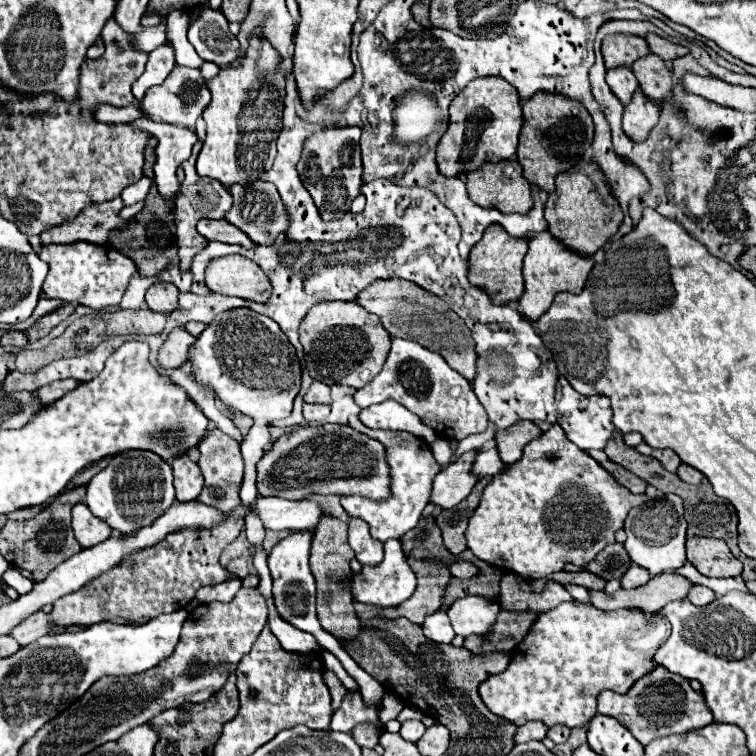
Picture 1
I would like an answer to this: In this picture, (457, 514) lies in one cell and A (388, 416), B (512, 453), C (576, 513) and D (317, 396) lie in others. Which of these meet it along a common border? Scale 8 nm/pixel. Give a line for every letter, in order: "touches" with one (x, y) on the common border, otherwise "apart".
A: apart
B: apart
C: touches (471, 515)
D: apart

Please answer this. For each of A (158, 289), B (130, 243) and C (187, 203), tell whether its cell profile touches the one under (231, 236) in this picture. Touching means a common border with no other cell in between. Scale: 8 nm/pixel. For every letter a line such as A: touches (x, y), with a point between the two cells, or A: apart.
A: apart
B: apart
C: touches (205, 218)

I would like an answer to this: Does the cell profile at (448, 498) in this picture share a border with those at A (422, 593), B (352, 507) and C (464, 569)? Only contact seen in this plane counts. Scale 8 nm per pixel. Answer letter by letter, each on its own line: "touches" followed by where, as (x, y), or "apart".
A: apart
B: touches (432, 485)
C: apart

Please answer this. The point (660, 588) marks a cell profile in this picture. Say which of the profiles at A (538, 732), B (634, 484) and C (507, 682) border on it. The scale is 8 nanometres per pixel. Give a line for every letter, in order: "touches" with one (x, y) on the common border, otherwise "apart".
A: apart
B: apart
C: touches (623, 608)

